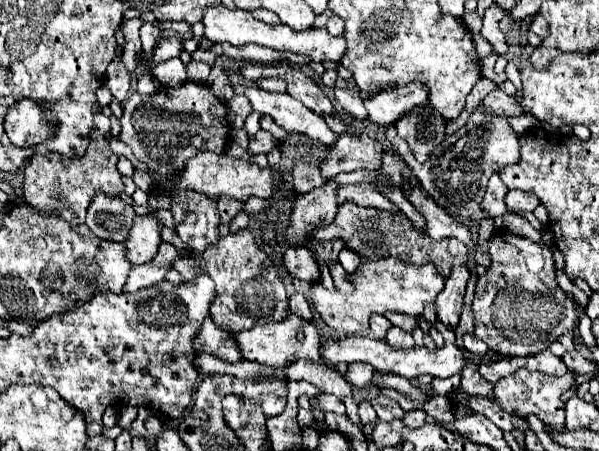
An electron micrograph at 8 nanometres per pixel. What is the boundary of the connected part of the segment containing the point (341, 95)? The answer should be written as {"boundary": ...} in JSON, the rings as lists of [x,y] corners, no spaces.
{"boundary":[[[337,79],[337,85],[335,85],[335,99],[341,103],[341,107],[345,111],[349,111],[351,117],[355,119],[367,119],[367,109],[363,105],[363,99],[361,99],[361,91],[357,87],[357,83],[353,79]]]}

